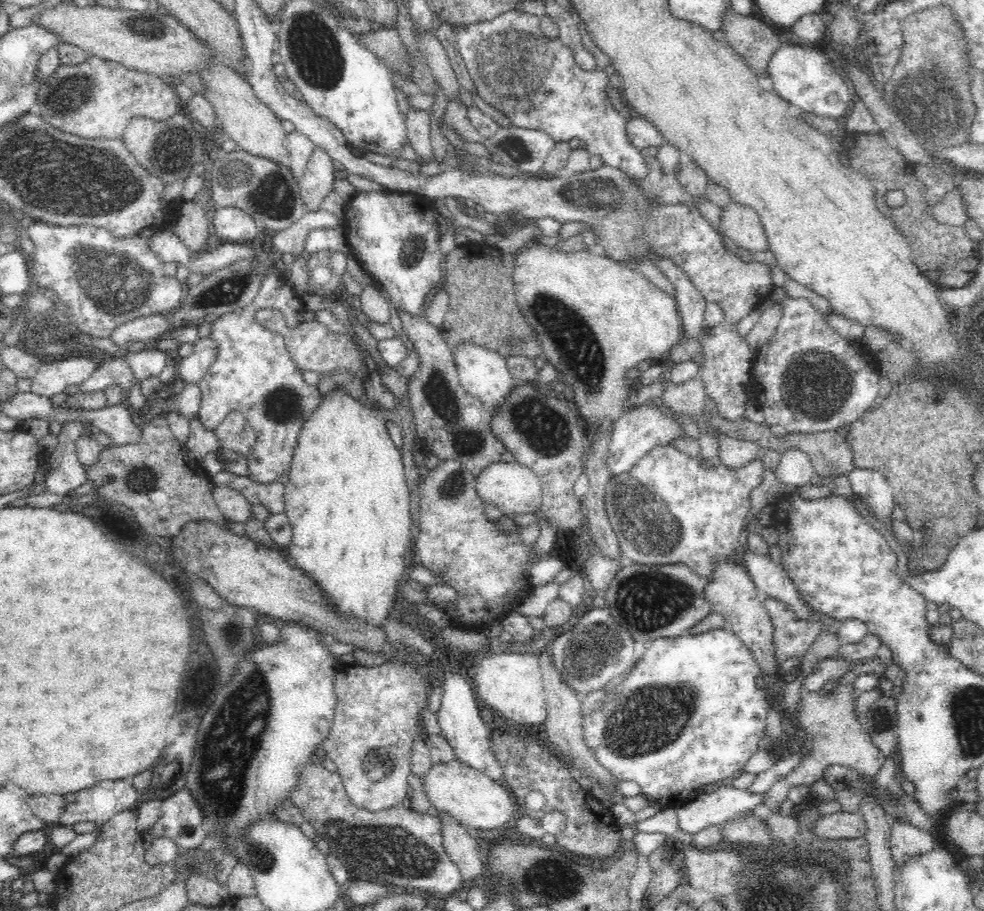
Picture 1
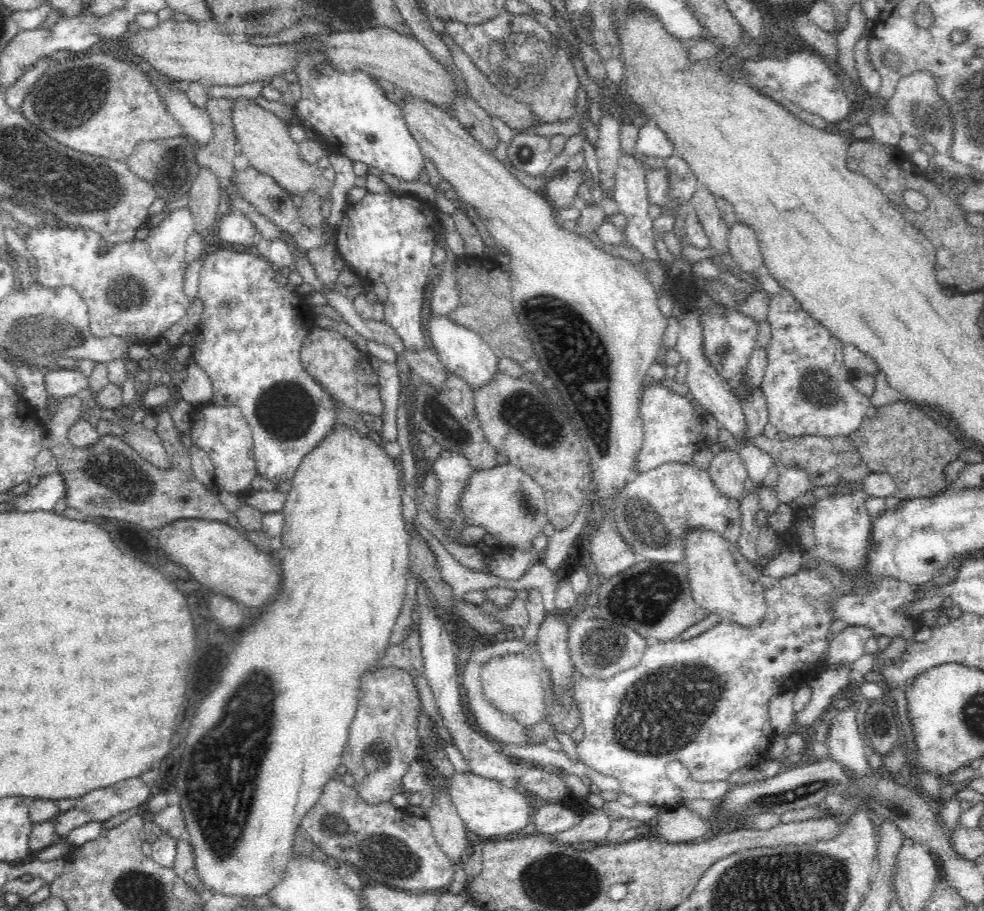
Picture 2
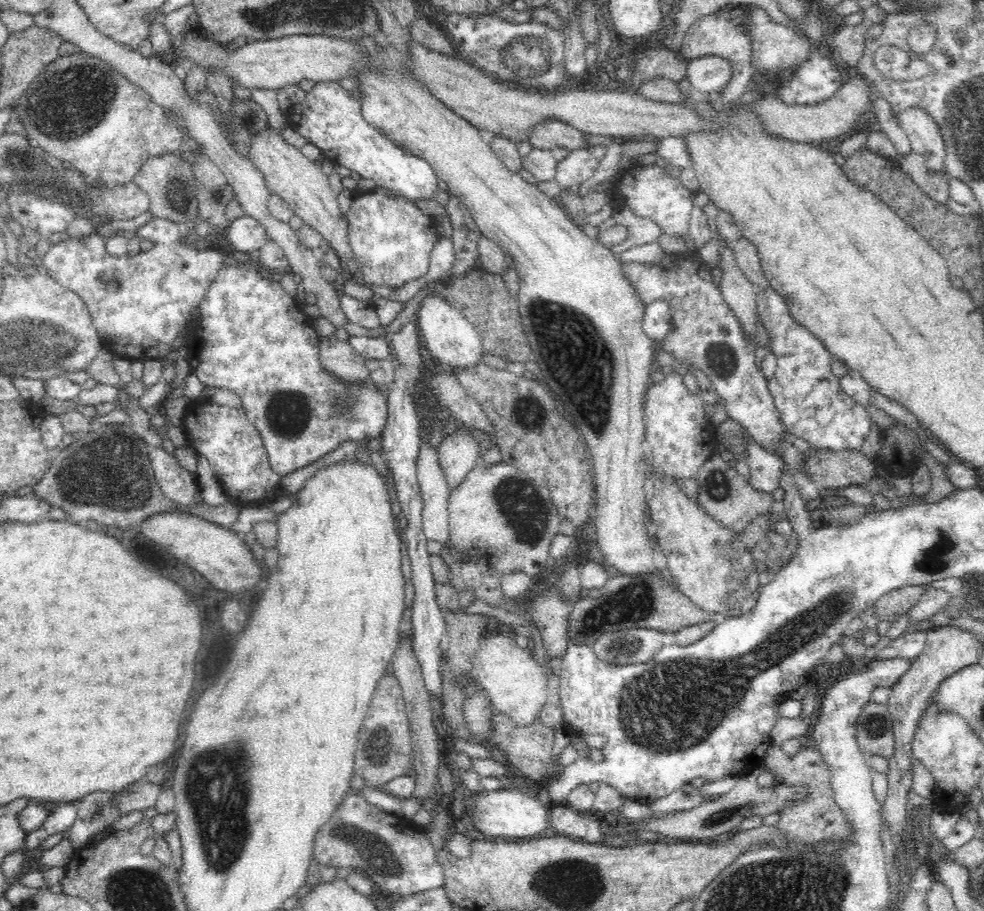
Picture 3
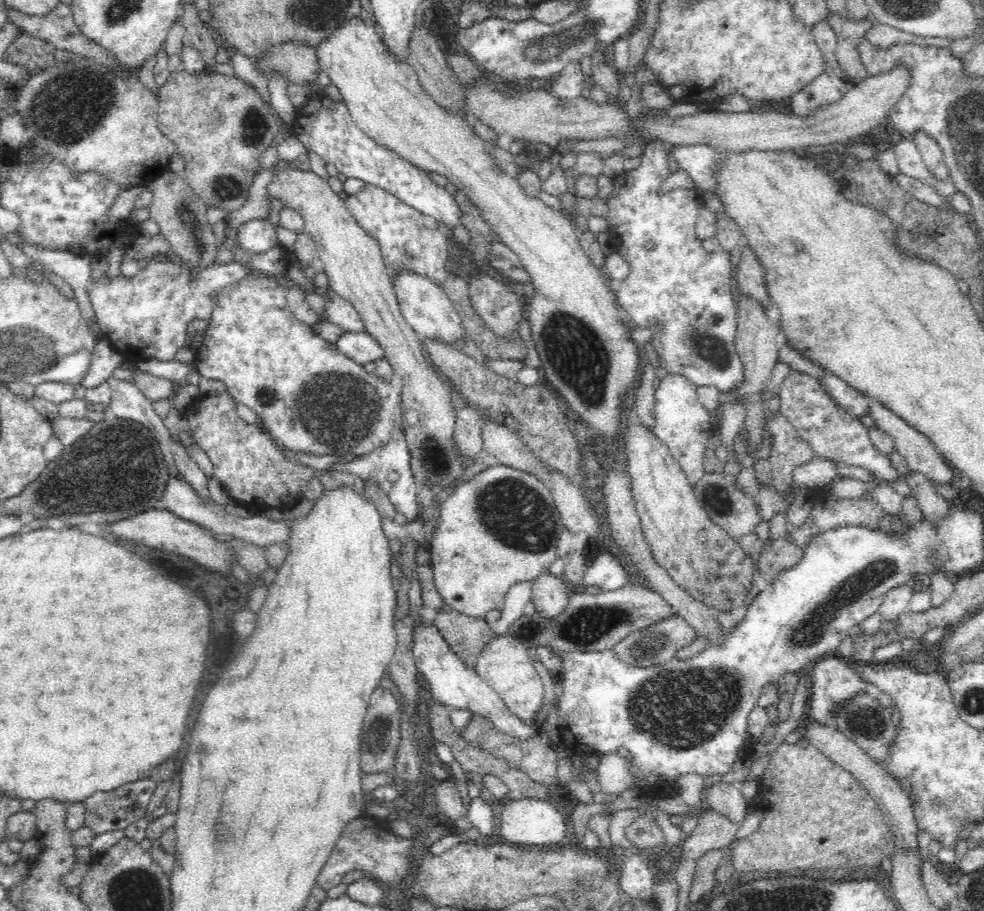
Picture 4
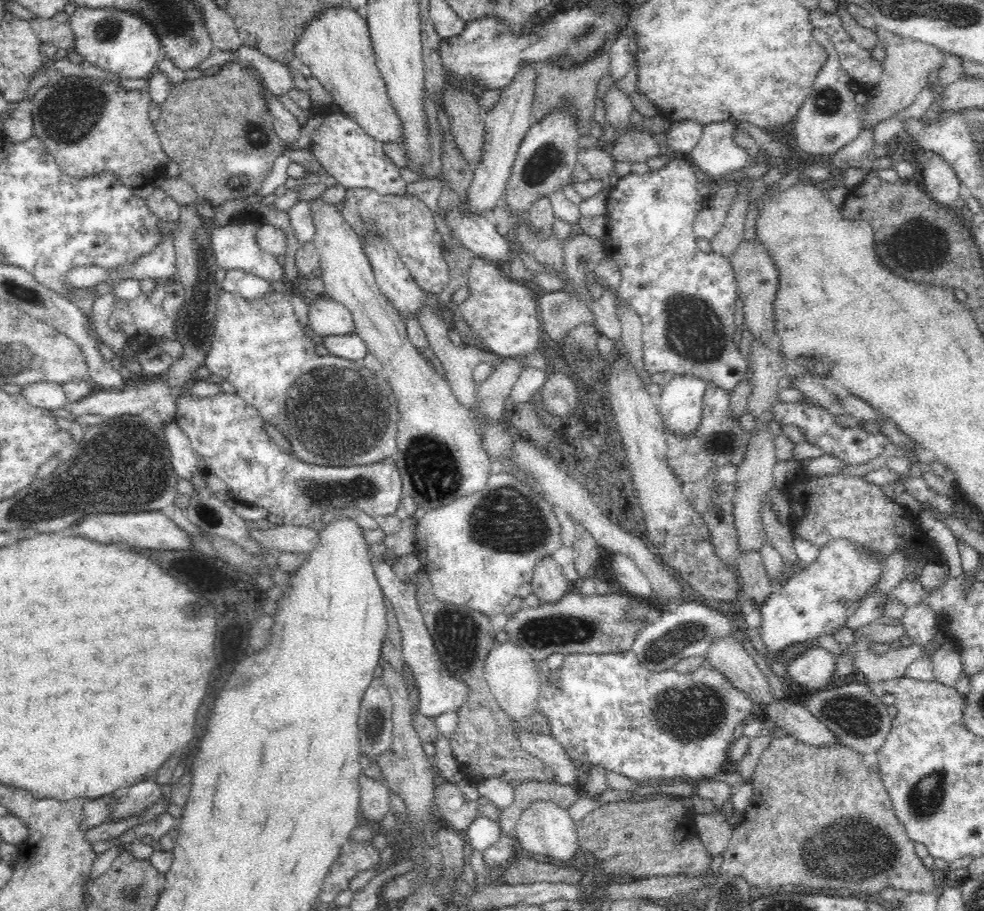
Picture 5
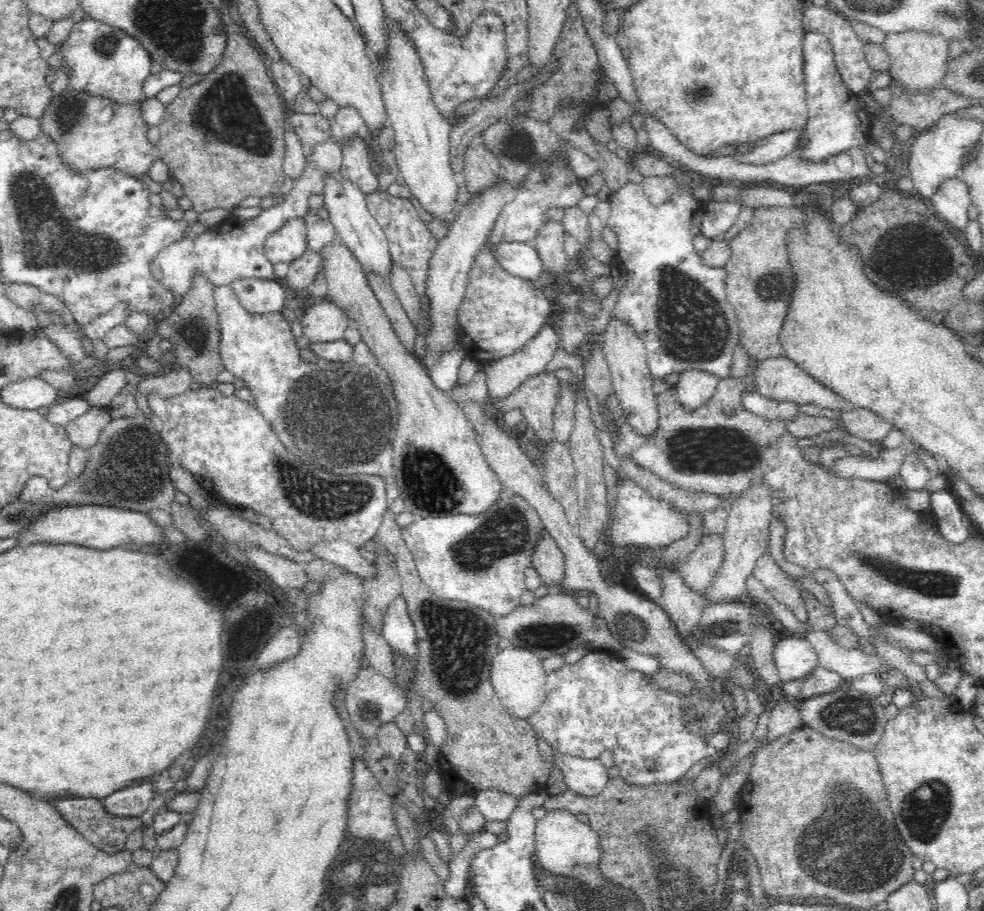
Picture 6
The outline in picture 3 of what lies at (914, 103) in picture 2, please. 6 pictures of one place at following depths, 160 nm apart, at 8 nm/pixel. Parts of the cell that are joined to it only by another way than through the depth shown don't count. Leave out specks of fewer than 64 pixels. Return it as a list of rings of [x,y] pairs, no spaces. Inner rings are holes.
[[[906,108],[896,113],[896,118],[908,135],[913,152],[926,158],[926,168],[943,173],[945,142],[934,119],[921,108]]]

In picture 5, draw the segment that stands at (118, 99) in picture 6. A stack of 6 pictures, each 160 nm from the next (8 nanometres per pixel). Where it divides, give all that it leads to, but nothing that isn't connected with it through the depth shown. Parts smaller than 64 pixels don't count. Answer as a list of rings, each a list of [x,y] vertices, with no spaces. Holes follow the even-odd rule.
[[[77,7],[70,16],[70,27],[75,36],[73,52],[80,54],[83,62],[117,74],[118,78],[144,78],[152,72],[154,64],[165,57],[158,31],[154,31],[146,18],[127,10]]]

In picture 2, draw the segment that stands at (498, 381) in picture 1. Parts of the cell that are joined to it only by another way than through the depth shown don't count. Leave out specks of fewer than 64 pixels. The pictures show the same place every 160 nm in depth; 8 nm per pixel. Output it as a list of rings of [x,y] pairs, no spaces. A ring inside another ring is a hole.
[[[432,315],[428,322],[428,332],[440,363],[468,386],[475,389],[494,379],[498,372],[499,359],[478,333],[454,322],[448,315]]]

